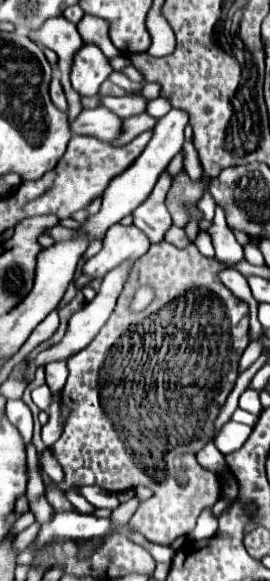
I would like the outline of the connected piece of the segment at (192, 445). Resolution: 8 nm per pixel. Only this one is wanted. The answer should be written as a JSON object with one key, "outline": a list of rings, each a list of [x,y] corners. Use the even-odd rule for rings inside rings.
{"outline":[[[168,242],[152,244],[150,250],[136,260],[114,314],[102,326],[94,342],[80,350],[80,354],[68,358],[70,374],[62,390],[62,400],[72,412],[60,440],[50,446],[66,474],[58,488],[68,490],[74,484],[100,486],[114,494],[138,486],[150,488],[154,494],[147,500],[147,513],[144,517],[132,517],[128,526],[154,544],[170,544],[178,536],[188,536],[204,506],[214,506],[222,492],[220,476],[202,468],[196,460],[196,452],[216,438],[214,422],[234,388],[238,360],[250,344],[248,306],[218,282],[216,272],[222,268],[220,262],[204,258],[194,244],[184,250]],[[142,284],[154,286],[154,308],[130,314],[128,302]],[[188,294],[196,294],[194,298],[200,300],[178,300]]]}

